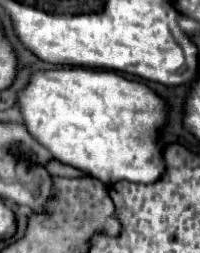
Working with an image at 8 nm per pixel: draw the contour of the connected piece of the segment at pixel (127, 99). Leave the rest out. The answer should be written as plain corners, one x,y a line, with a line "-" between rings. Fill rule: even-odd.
62,68
34,72
30,84
20,92
18,106
24,114
24,124
30,134
52,152
52,156
68,166
74,166
98,180
112,186
120,180
154,184
158,176
164,176
164,158
158,144
158,134
168,122
166,102
146,84
128,80
110,70
90,70
90,68

